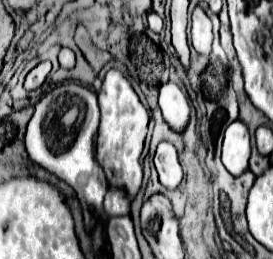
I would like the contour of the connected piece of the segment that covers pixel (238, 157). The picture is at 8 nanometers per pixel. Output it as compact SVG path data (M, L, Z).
M234 121L224 135L222 163L234 177L238 177L248 169L248 159L250 159L248 127L242 121Z

